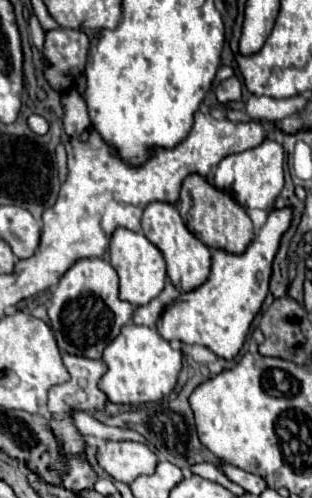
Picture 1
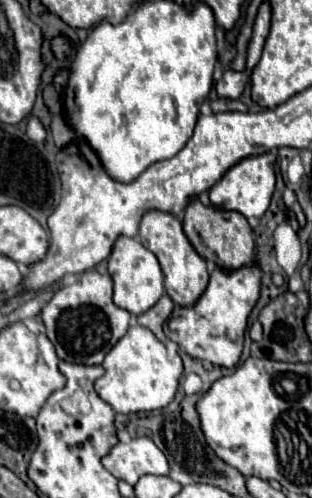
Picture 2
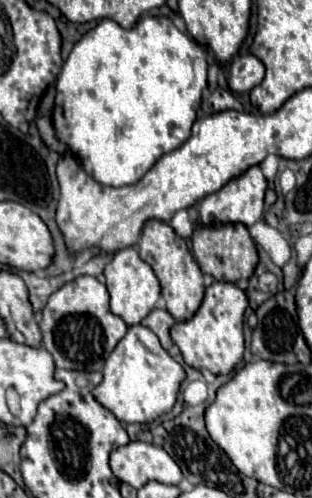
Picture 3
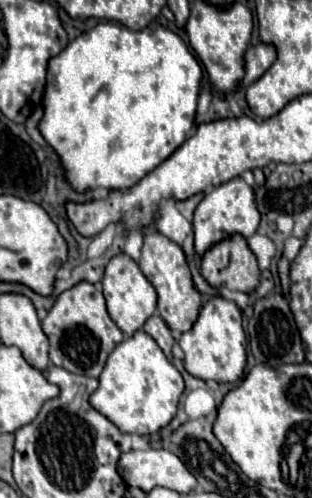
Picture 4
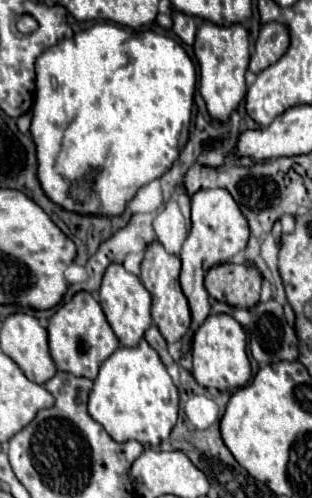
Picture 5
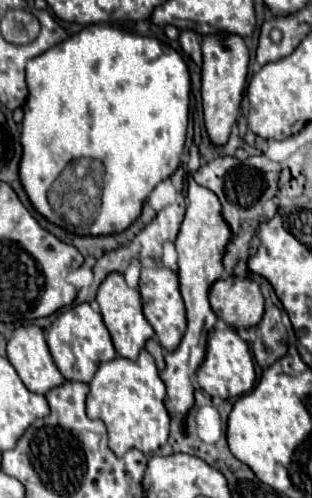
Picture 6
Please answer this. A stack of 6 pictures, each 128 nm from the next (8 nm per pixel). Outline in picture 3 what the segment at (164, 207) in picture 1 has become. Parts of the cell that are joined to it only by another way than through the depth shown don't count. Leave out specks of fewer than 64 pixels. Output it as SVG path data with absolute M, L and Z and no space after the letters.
M148 220L142 230L142 238L138 242L140 256L144 262L148 262L160 284L162 284L162 296L166 300L166 310L176 318L176 320L188 320L188 316L194 316L196 308L200 306L204 298L204 274L194 260L194 256L188 250L188 244L184 238L176 234L176 230L168 222L160 220Z

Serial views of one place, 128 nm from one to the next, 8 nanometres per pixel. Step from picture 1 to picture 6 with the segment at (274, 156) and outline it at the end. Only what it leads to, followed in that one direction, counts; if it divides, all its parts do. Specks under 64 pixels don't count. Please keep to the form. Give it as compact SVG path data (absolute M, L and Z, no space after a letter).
M193 176L189 177L188 186L188 208L186 216L180 228L180 234L176 238L176 252L178 252L178 278L180 278L180 288L182 288L182 298L186 304L186 316L188 316L188 330L178 344L176 350L166 352L166 370L162 372L162 380L166 384L166 408L170 416L174 418L176 414L186 416L188 410L194 406L194 386L192 386L192 374L204 360L204 344L208 332L216 324L216 314L210 308L208 302L208 288L212 286L214 280L218 280L224 274L224 256L228 252L228 244L232 242L234 234L230 224L226 222L222 214L222 204L218 196L202 188L194 182Z

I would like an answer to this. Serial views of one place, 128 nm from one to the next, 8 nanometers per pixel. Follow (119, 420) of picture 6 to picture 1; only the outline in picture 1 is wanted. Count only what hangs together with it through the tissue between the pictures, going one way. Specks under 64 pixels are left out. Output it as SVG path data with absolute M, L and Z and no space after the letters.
M128 322L104 348L102 360L106 362L108 370L100 378L100 388L106 392L108 400L116 404L138 404L160 400L174 390L182 366L182 352L174 350L170 342L166 342L154 328Z

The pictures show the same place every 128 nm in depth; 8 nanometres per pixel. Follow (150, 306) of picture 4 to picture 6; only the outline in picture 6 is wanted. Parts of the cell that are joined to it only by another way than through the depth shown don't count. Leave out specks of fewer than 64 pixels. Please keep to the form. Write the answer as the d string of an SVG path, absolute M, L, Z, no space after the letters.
M112 272L106 276L106 280L100 284L98 288L98 296L96 302L100 306L100 314L104 318L106 328L110 330L114 348L120 356L136 360L140 348L146 344L148 338L154 336L152 326L148 324L144 312L142 312L142 300L140 300L140 292L136 288L130 288L124 280L124 276L120 272Z

